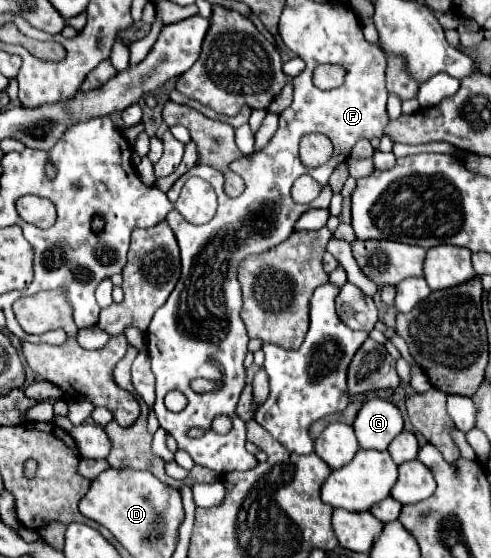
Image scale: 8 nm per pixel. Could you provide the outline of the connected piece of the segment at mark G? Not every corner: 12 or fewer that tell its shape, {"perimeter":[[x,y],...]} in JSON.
{"perimeter":[[369,399],[353,421],[361,449],[387,449],[403,431],[399,409]]}

